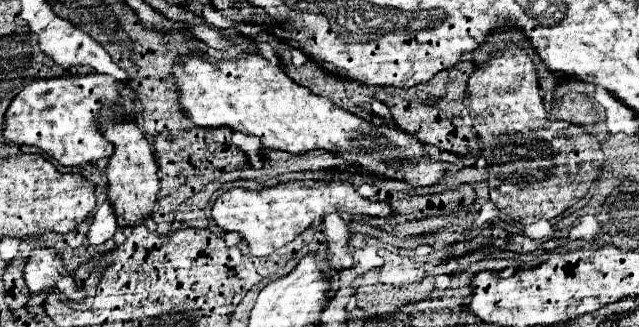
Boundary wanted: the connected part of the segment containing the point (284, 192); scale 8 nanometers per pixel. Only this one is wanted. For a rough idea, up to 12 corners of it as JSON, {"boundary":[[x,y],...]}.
{"boundary":[[348,181],[234,187],[212,205],[222,231],[270,255],[326,213],[388,215]]}

